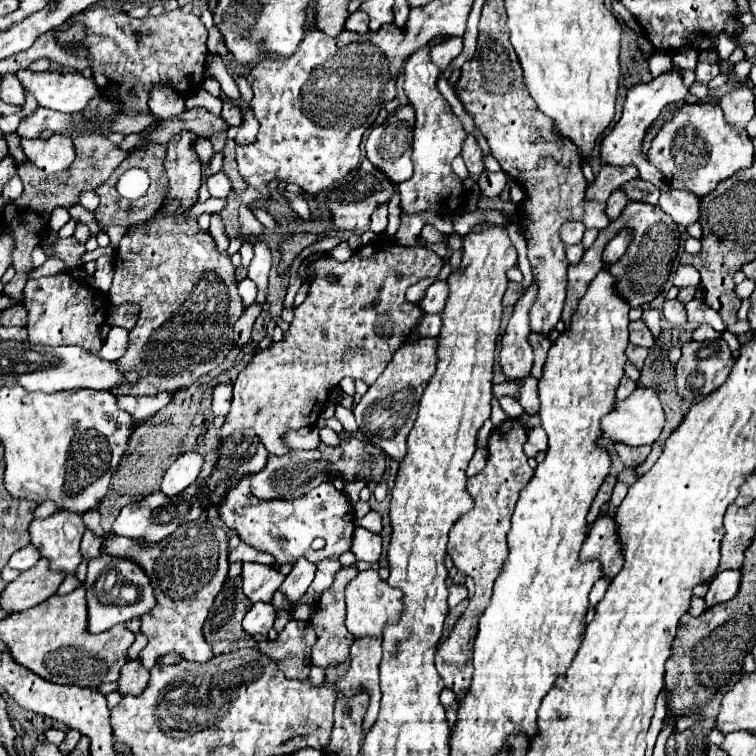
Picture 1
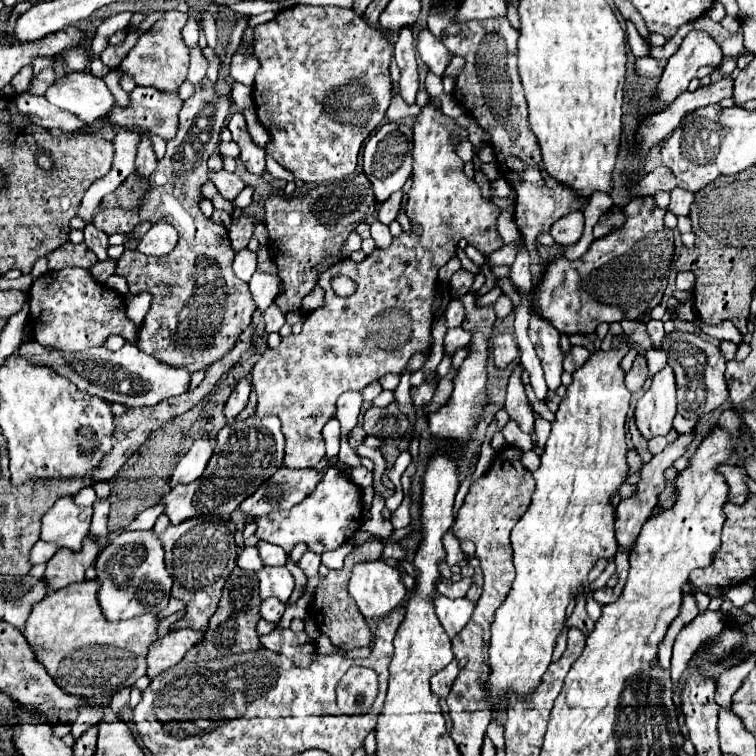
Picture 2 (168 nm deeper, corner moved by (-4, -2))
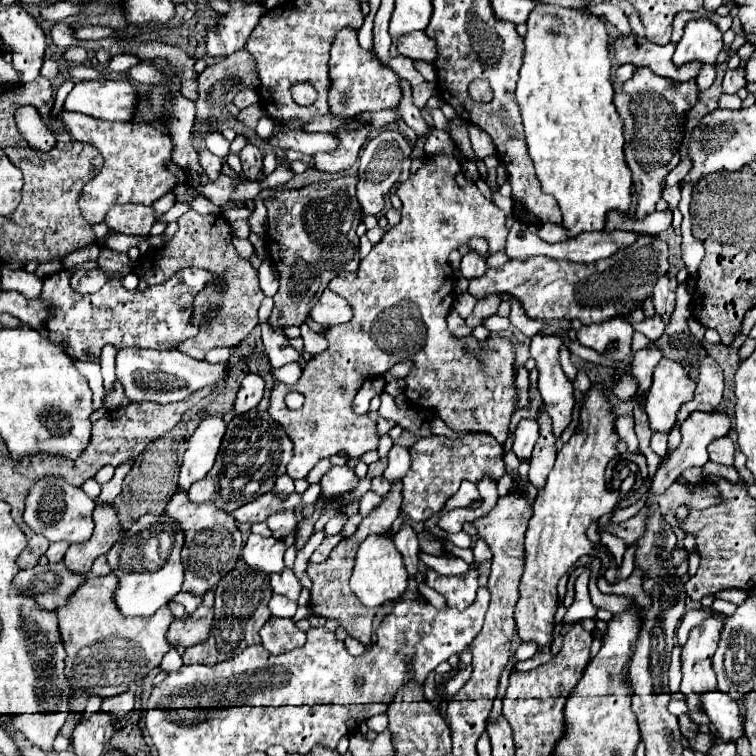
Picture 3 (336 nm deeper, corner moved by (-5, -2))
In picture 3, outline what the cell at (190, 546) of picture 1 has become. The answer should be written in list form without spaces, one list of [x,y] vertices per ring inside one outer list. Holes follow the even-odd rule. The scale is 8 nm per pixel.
[[[184,492],[172,496],[164,514],[174,518],[184,532],[184,546],[180,552],[184,566],[182,590],[192,592],[194,596],[204,596],[208,590],[214,590],[218,580],[222,580],[222,576],[226,576],[238,562],[242,552],[242,538],[236,520],[214,504],[192,504]],[[196,522],[208,522],[210,526],[196,532]]]

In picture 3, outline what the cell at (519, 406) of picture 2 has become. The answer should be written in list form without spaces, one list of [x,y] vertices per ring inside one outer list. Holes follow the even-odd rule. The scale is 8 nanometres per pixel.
[[[530,418],[520,420],[516,430],[514,430],[514,446],[512,446],[514,454],[520,460],[530,458],[536,440],[538,440],[538,424],[536,424],[536,420],[530,420]]]

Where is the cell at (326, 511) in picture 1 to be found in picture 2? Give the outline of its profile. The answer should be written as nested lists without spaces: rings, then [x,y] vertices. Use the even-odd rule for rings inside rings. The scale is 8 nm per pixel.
[[[329,468],[329,472],[323,474],[317,488],[301,504],[285,512],[273,512],[273,516],[255,518],[255,522],[257,522],[257,538],[281,546],[287,554],[299,542],[307,542],[309,550],[323,554],[325,550],[335,550],[345,540],[349,540],[361,526],[361,518],[363,518],[361,488],[343,470]]]

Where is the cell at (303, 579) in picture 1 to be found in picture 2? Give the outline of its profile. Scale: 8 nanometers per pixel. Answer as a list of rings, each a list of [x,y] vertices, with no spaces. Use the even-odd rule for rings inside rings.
[[[305,552],[303,558],[299,560],[299,568],[305,572],[305,576],[317,576],[319,564],[321,564],[321,556],[315,552]]]

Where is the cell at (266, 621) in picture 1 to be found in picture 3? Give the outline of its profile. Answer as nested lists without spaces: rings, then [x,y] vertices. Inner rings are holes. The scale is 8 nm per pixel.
[[[272,596],[268,608],[270,608],[272,616],[276,616],[276,618],[292,618],[296,608],[298,608],[298,604],[288,600],[286,596]]]

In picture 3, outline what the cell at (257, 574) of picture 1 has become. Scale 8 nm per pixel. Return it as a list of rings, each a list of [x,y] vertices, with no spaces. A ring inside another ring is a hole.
[[[284,568],[280,574],[270,574],[270,586],[274,594],[288,596],[290,600],[298,600],[298,594],[302,590],[296,574],[290,568]]]

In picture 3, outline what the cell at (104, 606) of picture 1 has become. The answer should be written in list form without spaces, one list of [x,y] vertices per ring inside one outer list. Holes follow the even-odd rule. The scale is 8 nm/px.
[[[146,514],[124,532],[124,536],[110,548],[108,566],[118,576],[118,588],[114,590],[114,602],[122,616],[152,616],[158,608],[166,606],[172,596],[180,592],[184,568],[180,564],[182,530],[168,516]]]

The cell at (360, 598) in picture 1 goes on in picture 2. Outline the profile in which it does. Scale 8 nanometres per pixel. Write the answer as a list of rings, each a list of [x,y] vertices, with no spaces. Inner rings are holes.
[[[373,560],[353,566],[349,594],[363,616],[385,616],[403,602],[407,590],[397,568]]]

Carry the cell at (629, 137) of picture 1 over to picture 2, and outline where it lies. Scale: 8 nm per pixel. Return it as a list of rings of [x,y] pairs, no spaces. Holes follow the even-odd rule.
[[[691,30],[683,38],[679,50],[669,58],[657,88],[657,102],[671,104],[679,94],[687,90],[689,82],[695,78],[695,72],[701,66],[717,66],[721,58],[721,48],[709,32]]]

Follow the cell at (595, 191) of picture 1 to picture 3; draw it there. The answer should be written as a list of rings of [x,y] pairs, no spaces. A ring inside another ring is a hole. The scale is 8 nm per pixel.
[[[744,68],[728,70],[726,76],[724,76],[724,80],[722,80],[722,90],[724,90],[724,94],[736,94],[742,86],[746,86]]]

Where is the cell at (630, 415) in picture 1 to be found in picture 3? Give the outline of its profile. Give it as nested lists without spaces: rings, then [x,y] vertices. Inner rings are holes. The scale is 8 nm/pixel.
[[[662,358],[646,394],[646,416],[652,432],[670,432],[680,406],[692,396],[694,382],[688,378],[686,370],[678,362]]]

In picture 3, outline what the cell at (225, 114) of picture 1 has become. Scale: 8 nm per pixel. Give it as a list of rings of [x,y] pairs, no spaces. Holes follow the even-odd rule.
[[[248,140],[246,146],[240,150],[240,160],[242,160],[242,174],[248,180],[264,180],[262,174],[262,152]]]

